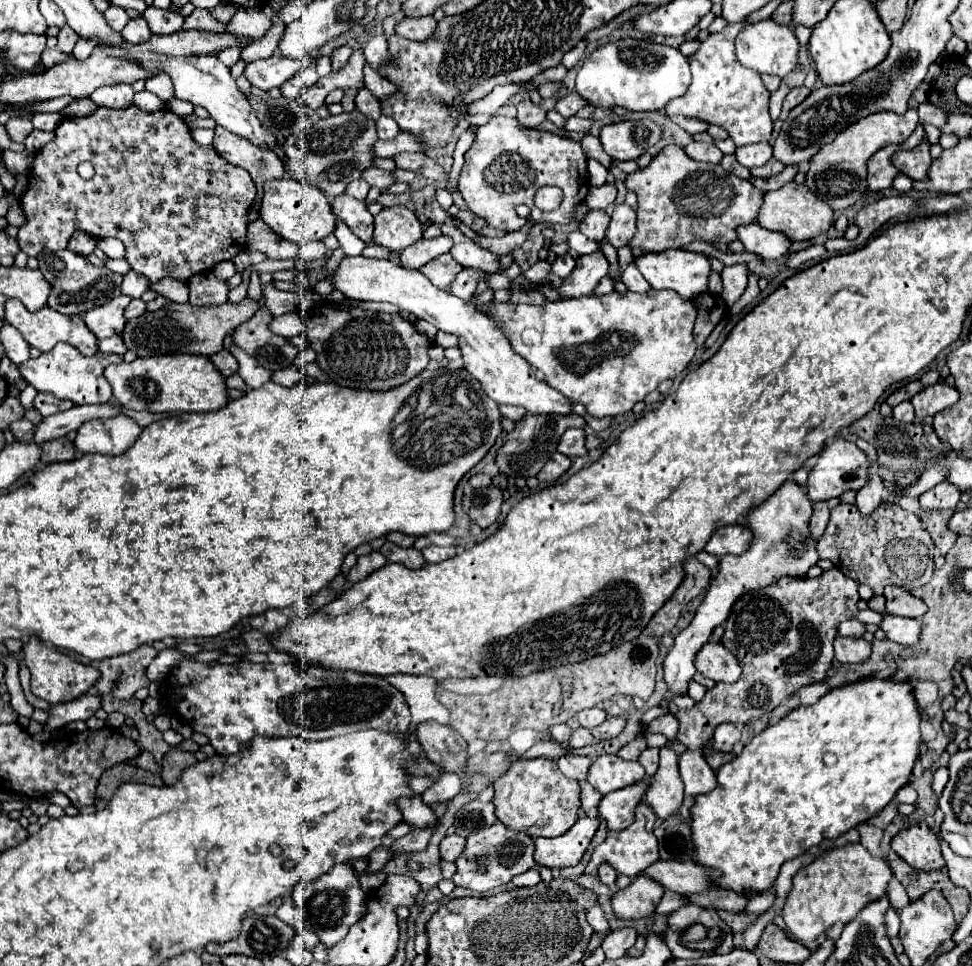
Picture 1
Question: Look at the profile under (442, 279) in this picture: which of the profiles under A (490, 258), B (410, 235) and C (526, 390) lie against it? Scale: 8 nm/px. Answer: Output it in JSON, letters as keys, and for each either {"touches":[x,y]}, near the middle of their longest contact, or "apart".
{"A":{"touches":[456,260]},"B":"apart","C":{"touches":[431,282]}}

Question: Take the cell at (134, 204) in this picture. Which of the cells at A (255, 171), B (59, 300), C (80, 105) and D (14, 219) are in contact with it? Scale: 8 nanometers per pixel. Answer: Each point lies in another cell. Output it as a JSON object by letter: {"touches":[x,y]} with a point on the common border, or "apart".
{"A":{"touches":[236,166]},"B":{"touches":[50,250]},"C":{"touches":[80,116]},"D":{"touches":[23,213]}}

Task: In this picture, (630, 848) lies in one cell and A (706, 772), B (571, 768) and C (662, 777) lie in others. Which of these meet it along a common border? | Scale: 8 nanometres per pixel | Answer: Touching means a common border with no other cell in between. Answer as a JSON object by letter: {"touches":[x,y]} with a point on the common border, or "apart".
{"A":"apart","B":"apart","C":{"touches":[651,809]}}

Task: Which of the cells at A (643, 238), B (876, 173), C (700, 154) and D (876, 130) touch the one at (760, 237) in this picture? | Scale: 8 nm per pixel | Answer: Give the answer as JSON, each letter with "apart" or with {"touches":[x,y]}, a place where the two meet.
{"A":{"touches":[740,225]},"B":"apart","C":"apart","D":"apart"}

